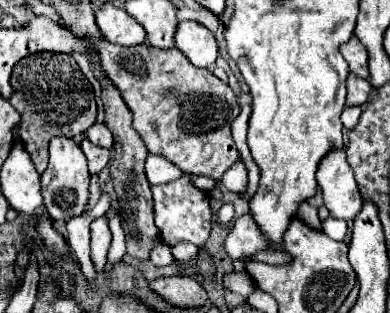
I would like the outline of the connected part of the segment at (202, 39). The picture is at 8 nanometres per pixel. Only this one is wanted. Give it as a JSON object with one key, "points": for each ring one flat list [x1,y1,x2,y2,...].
{"points":[[192,20,180,22,176,30,176,48,196,66,196,68,208,68,218,58,218,46,214,34]]}

